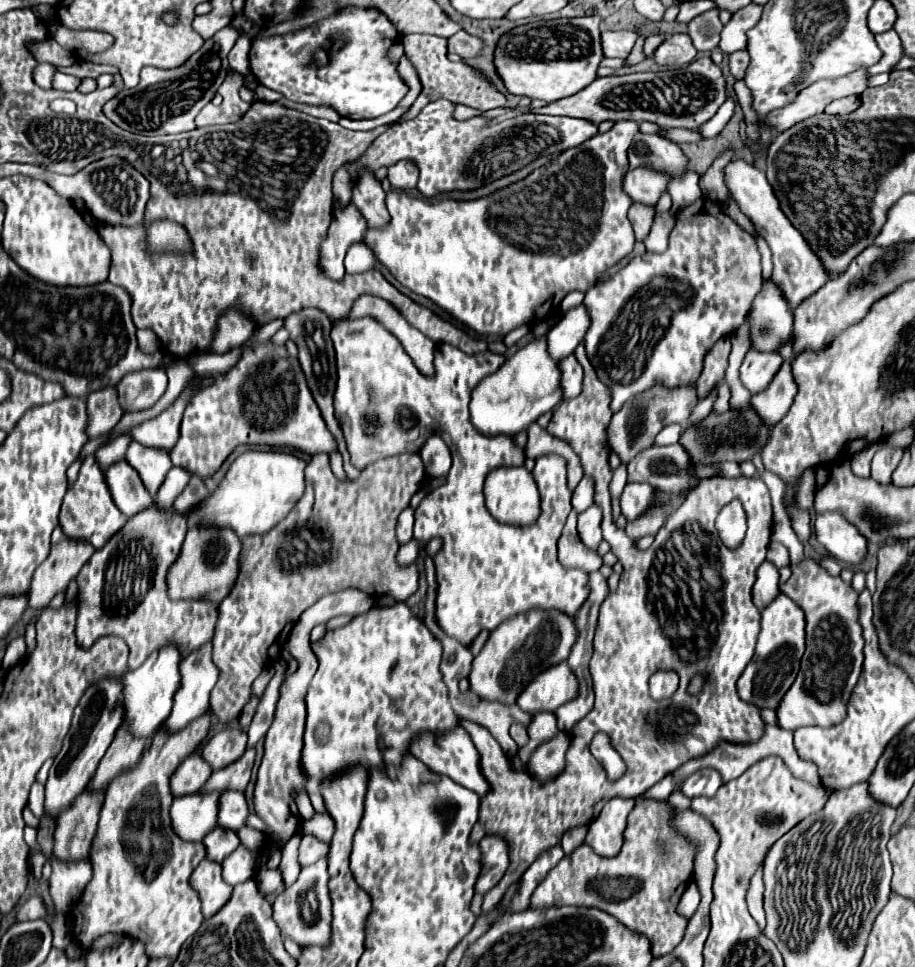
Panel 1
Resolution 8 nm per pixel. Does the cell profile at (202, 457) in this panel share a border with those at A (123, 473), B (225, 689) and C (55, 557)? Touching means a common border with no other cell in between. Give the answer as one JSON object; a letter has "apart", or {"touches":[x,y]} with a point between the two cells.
{"A":"apart","B":{"touches":[320,452]},"C":"apart"}

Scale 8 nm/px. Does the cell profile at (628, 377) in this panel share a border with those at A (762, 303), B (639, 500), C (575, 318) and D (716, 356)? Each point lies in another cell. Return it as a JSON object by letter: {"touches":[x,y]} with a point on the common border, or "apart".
{"A":{"touches":[753,300]},"B":"apart","C":{"touches":[590,320]},"D":{"touches":[707,353]}}

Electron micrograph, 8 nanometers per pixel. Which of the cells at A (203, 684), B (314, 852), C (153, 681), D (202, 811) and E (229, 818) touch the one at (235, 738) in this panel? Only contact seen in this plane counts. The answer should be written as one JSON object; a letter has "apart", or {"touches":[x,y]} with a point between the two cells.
{"A":"apart","B":"apart","C":"apart","D":"apart","E":"apart"}

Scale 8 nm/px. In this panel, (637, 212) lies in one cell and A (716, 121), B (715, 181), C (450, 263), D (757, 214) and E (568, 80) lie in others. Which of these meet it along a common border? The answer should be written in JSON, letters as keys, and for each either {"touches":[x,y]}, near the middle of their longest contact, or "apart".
{"A":"apart","B":"apart","C":{"touches":[630,223]},"D":"apart","E":"apart"}

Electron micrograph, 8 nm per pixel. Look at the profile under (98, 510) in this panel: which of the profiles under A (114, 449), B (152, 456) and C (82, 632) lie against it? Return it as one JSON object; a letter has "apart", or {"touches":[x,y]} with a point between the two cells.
{"A":{"touches":[97,462]},"B":"apart","C":{"touches":[113,534]}}

